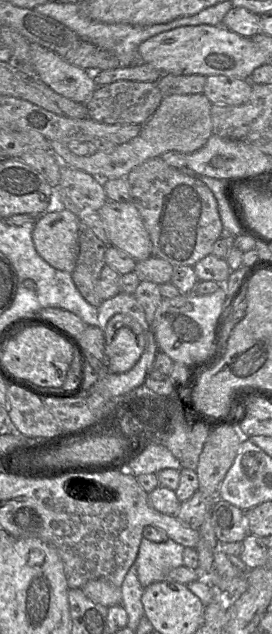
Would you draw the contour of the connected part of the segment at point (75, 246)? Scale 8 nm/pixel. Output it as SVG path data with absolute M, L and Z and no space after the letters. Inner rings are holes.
M66 209L44 213L32 232L38 254L53 268L72 274L79 254L78 228L79 217Z

